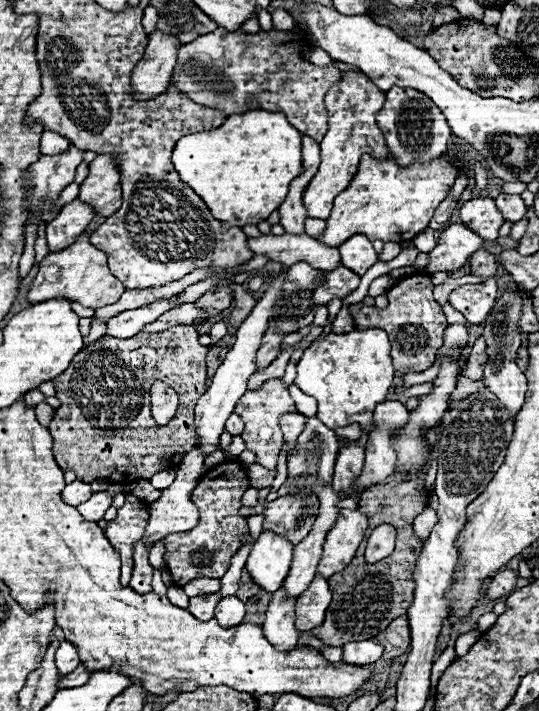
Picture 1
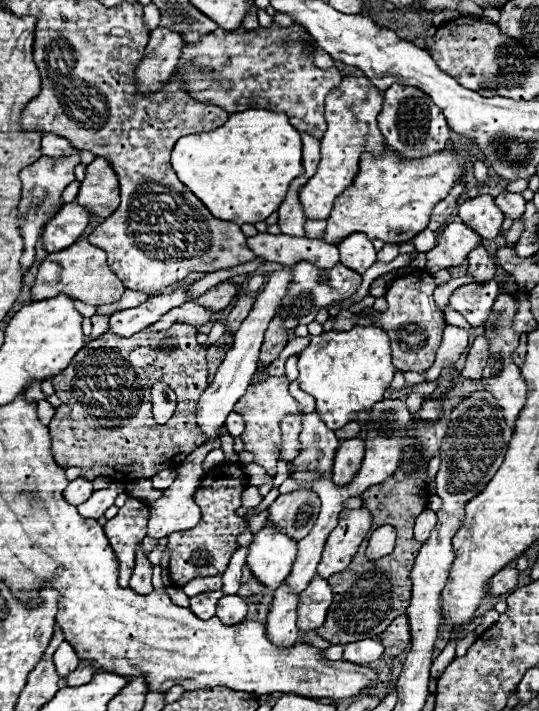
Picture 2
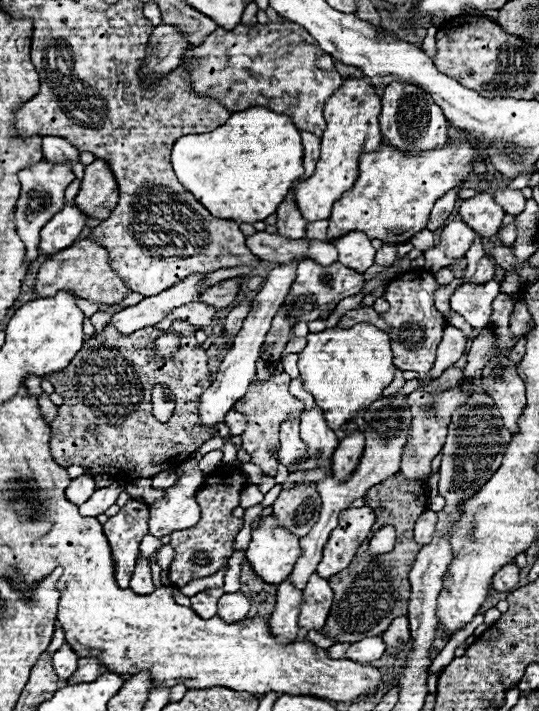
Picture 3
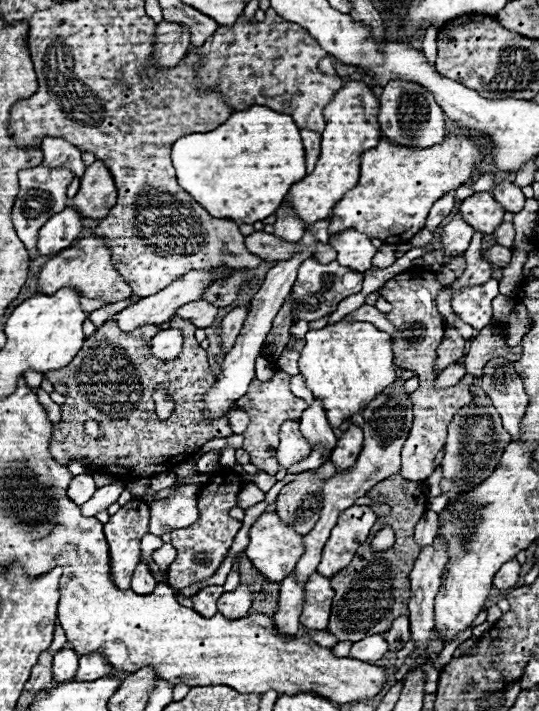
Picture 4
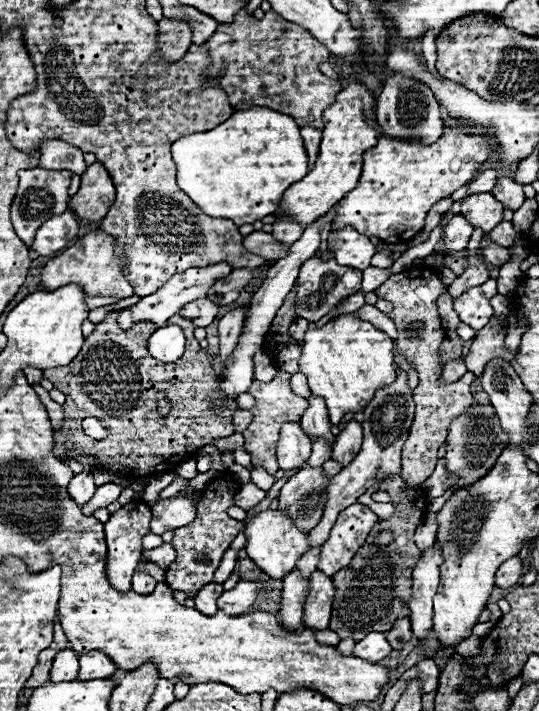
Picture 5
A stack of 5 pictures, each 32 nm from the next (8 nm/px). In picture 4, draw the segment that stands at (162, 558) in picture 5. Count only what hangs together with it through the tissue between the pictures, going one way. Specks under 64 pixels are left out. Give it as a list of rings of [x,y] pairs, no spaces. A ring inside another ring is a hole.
[[[164,544],[156,552],[152,552],[152,560],[160,566],[160,570],[166,570],[168,564],[174,560],[174,556],[176,556],[176,550],[170,544]]]

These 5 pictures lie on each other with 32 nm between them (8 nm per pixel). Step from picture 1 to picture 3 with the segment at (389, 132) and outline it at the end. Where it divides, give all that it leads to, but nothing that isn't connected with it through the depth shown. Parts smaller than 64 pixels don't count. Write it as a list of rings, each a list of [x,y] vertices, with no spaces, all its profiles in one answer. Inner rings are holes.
[[[390,84],[382,94],[382,112],[378,116],[380,130],[384,134],[384,140],[392,144],[394,148],[400,148],[402,152],[426,152],[440,148],[448,142],[448,128],[446,118],[440,112],[440,108],[434,104],[432,96],[424,92],[422,88],[416,88],[412,84]]]

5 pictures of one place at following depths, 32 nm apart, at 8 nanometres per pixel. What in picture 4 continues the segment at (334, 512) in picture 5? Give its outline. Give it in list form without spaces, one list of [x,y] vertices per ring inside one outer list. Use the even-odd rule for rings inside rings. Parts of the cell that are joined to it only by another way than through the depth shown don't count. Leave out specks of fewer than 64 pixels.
[[[400,384],[390,394],[382,392],[380,396],[376,396],[376,400],[372,400],[372,404],[368,404],[368,408],[362,412],[362,416],[364,416],[364,428],[362,428],[364,430],[364,448],[362,448],[362,454],[358,456],[352,470],[348,470],[342,476],[332,476],[332,478],[324,480],[324,484],[322,484],[324,506],[320,510],[320,520],[304,536],[304,554],[294,568],[294,576],[296,576],[298,584],[306,584],[308,576],[320,564],[322,548],[324,548],[332,528],[336,526],[338,514],[342,510],[346,510],[348,506],[352,506],[354,500],[364,496],[374,484],[378,484],[378,482],[390,478],[392,474],[400,472],[400,450],[408,438],[410,424],[412,424],[412,406],[410,406],[408,394],[404,392],[404,386]]]

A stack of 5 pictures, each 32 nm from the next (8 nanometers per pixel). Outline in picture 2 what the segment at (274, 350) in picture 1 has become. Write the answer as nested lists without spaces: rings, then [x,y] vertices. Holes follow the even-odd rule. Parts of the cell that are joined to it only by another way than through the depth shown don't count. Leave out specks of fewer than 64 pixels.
[[[276,316],[266,330],[266,336],[264,336],[264,342],[262,342],[262,348],[258,354],[260,366],[266,368],[272,360],[278,358],[278,354],[282,352],[282,348],[286,344],[286,336],[288,336],[288,330],[282,328],[282,320],[280,320],[280,316]]]

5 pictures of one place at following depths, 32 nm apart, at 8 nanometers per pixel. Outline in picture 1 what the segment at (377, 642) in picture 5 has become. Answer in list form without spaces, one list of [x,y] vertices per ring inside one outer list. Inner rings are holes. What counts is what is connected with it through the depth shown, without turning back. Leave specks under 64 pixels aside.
[[[360,640],[360,642],[348,642],[342,646],[342,662],[344,664],[358,664],[366,666],[382,658],[382,646],[376,644],[374,640]]]

